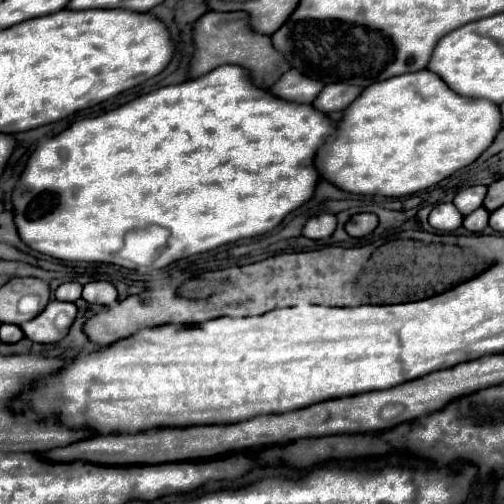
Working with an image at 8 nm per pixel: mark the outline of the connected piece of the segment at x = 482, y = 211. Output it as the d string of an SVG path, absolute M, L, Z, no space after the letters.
M485 207L475 209L471 215L463 219L463 227L471 233L481 233L487 227L487 223L489 223L489 211Z

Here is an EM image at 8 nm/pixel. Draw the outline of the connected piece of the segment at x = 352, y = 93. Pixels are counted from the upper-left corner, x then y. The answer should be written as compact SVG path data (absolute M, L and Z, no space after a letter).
M333 83L327 85L319 97L313 101L315 107L319 107L321 111L339 111L339 109L347 109L359 95L361 95L361 87L355 85L345 85L345 83Z

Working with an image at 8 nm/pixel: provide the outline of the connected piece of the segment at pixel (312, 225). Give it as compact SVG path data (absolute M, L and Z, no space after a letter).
M321 213L305 223L303 235L309 239L329 239L335 233L335 227L337 227L337 217L333 213Z

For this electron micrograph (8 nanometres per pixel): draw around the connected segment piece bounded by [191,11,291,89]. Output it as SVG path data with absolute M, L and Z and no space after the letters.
M209 11L195 23L193 37L195 37L195 55L191 63L191 77L201 77L219 65L233 63L249 69L257 85L261 85L263 89L271 89L273 83L277 83L277 79L281 79L281 75L291 69L291 63L283 55L279 55L279 51L271 45L271 37L251 29L245 11L237 13Z

